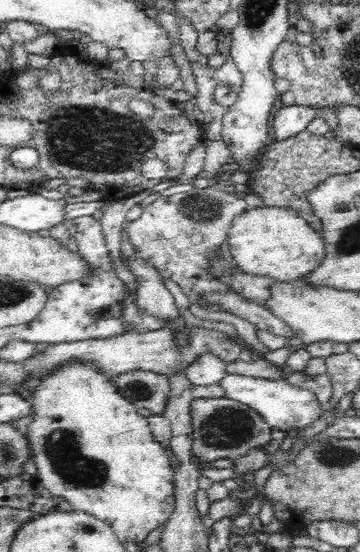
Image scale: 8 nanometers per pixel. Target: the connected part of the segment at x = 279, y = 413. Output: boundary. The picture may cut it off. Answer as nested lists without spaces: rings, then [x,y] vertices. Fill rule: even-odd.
[[[227,374],[219,380],[223,397],[257,410],[271,428],[279,428],[287,433],[295,433],[311,424],[317,416],[319,401],[313,392],[293,387],[285,380],[265,380],[252,376]]]

